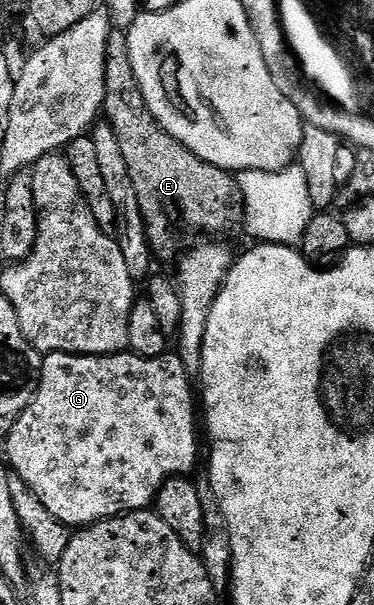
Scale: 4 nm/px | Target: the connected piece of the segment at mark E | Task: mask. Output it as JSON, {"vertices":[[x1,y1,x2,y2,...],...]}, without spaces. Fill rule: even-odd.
{"vertices":[[113,31,106,43,106,92,102,113,114,135,118,135,118,144,122,147,126,167,130,167,130,179,134,179,134,191,138,191,138,207,142,207,144,224,148,227,148,241,152,244,153,254,157,258,175,258,185,248,183,235,172,226,175,221,185,221,196,233,228,233,235,225,239,226,243,222,244,196,235,176,227,169,219,169,198,159,198,155,178,143,178,139,169,135,154,119,130,63,127,36,120,31]]}

